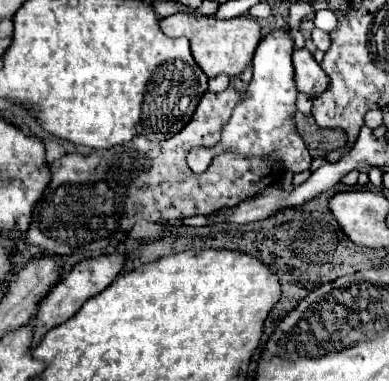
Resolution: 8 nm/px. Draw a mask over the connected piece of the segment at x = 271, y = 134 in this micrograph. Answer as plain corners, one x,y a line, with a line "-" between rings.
290,28
272,30
266,34
256,52
254,52
254,76
248,84
246,98
234,110
230,122
222,132
222,140
214,146
216,154
234,152
242,156
266,156
278,154
284,162
284,168
290,172
304,172
310,168
310,154
306,144
298,132
294,132
294,112
296,112
296,84
294,84
294,68
292,68
292,50
294,38

